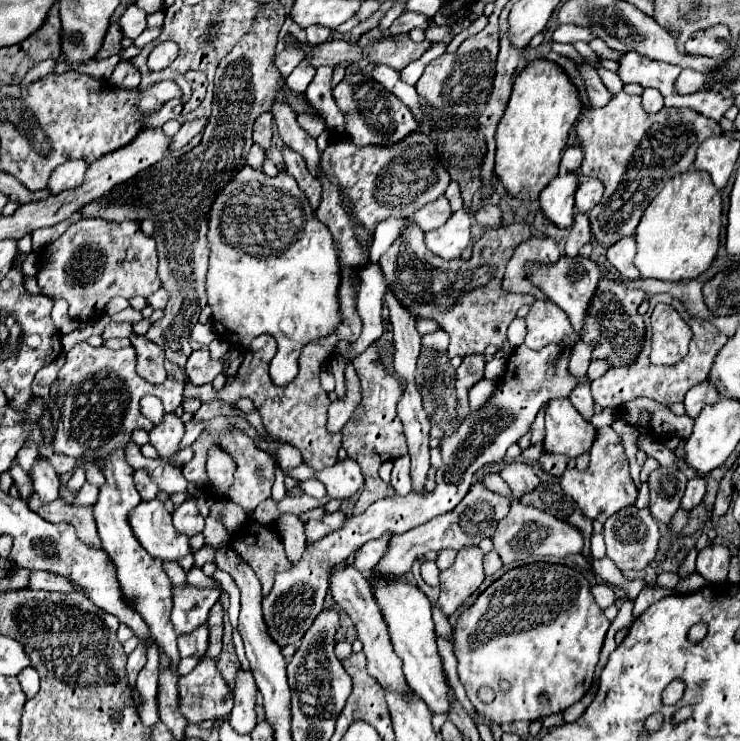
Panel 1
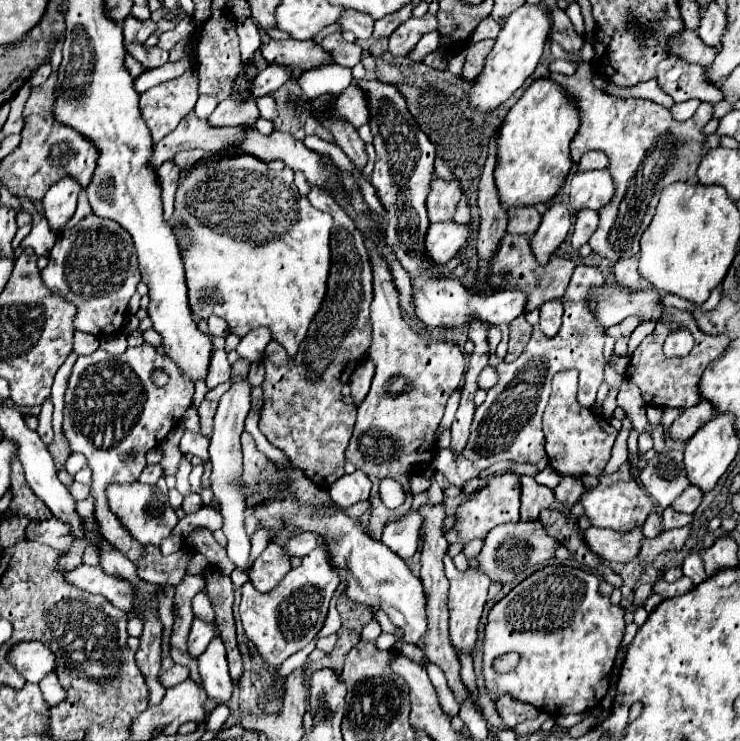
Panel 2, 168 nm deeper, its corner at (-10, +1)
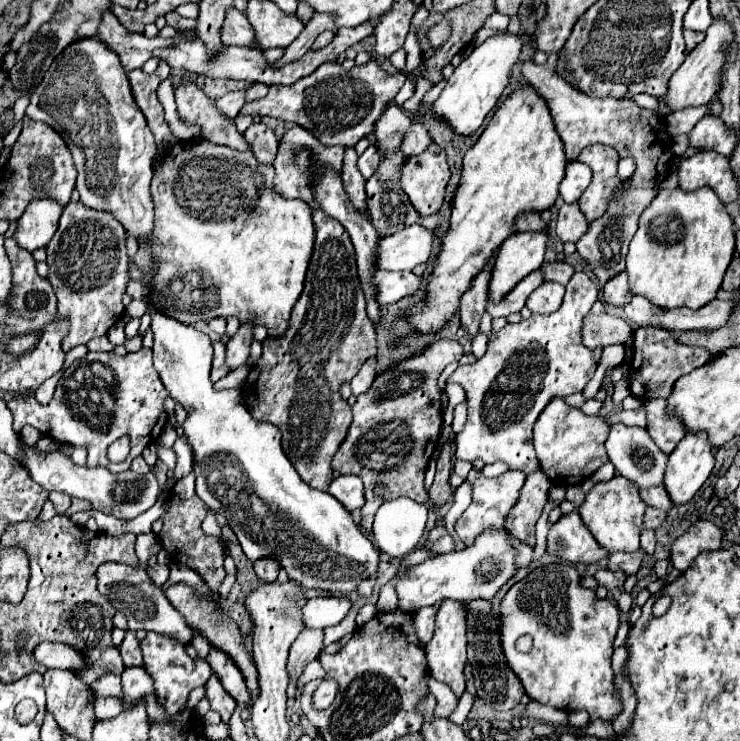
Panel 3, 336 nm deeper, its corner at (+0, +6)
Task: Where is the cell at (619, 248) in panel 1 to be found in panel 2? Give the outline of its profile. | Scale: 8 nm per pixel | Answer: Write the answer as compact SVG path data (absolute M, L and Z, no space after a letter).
M638 257L618 261L614 265L614 275L616 275L616 283L624 285L626 289L642 291L642 289L648 289L650 287L648 281L638 273Z

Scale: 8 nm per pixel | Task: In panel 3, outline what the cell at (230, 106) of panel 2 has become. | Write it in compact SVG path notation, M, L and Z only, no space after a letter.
M374 60L364 66L354 66L346 72L338 62L326 62L316 72L290 86L270 86L268 96L246 102L240 114L272 116L284 122L298 124L310 130L326 146L354 146L360 138L374 132L374 122L382 114L382 108L394 100L404 84L404 78L406 76L402 72L394 76L386 74Z

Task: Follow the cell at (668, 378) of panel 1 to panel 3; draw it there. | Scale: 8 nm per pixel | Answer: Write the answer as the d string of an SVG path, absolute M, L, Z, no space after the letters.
M642 326L634 332L634 344L632 344L632 360L630 360L630 392L640 398L642 402L654 400L654 398L668 398L672 394L674 382L692 372L694 368L706 364L710 360L710 352L700 346L686 346L672 338L668 330Z

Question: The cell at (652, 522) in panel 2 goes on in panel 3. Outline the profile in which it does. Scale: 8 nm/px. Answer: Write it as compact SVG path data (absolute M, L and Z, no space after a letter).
M642 530L640 546L644 546L644 550L646 550L648 556L654 554L654 544L656 544L656 530Z

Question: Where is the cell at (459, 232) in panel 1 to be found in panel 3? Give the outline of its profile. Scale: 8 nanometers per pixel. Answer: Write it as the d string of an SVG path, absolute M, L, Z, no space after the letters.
M420 222L396 232L394 236L380 238L380 270L412 270L430 258L434 230L424 228Z

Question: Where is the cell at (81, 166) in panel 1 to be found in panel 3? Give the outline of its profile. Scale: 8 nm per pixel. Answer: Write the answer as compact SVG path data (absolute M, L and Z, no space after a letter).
M48 198L32 200L22 218L18 220L18 230L16 230L18 244L30 252L36 248L44 248L58 228L62 210L64 206L58 204L56 200Z

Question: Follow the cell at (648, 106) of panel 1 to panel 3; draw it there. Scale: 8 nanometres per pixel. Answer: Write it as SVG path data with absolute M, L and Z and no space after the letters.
M696 106L696 108L684 108L678 112L672 112L666 122L670 124L670 134L672 136L680 136L680 134L688 134L696 122L708 114L706 106Z

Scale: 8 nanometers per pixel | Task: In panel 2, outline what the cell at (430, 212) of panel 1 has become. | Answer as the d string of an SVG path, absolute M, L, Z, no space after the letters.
M432 177L432 185L430 185L430 193L426 199L426 209L428 209L428 217L432 223L436 221L450 221L458 201L462 197L462 189L460 189L460 181L452 179L452 181L444 181L440 177Z

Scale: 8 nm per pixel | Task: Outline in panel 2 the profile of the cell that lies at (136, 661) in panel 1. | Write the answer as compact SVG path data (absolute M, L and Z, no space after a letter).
M144 545L148 549L148 557L136 565L136 573L154 585L168 583L168 585L178 585L186 577L186 561L188 561L188 551L180 549L172 555L162 555L160 547L156 545Z

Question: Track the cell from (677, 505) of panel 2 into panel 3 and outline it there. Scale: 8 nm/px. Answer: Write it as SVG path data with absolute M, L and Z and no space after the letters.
M654 486L654 488L648 488L648 490L640 490L640 496L642 496L642 500L646 500L648 506L654 506L654 508L660 508L660 510L666 510L666 512L670 508L674 508L674 502L670 500L664 486Z

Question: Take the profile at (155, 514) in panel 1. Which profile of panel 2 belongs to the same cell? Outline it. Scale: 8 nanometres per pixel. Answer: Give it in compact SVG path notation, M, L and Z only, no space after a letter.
M164 477L156 485L138 485L138 483L108 485L106 499L108 499L108 507L112 509L112 513L116 513L116 517L120 517L120 521L126 525L128 533L132 533L132 537L136 541L140 541L142 545L146 545L146 543L160 545L162 539L172 535L172 531L178 523L178 517L168 503L168 487L164 483Z

